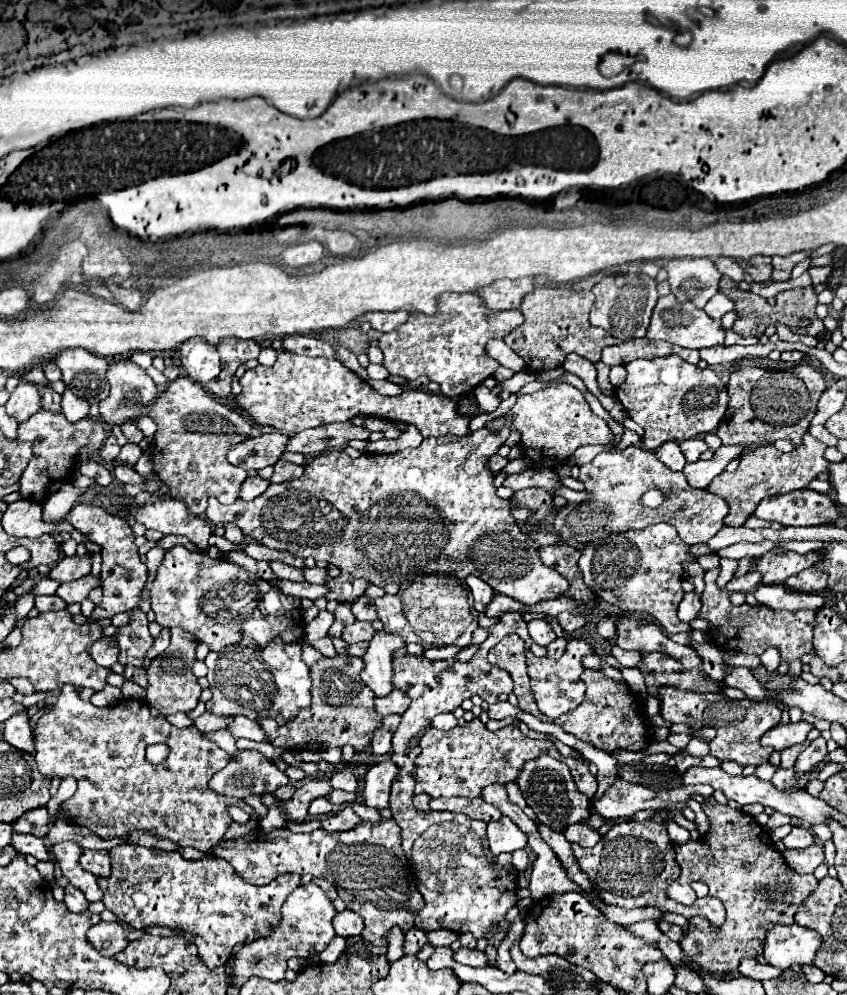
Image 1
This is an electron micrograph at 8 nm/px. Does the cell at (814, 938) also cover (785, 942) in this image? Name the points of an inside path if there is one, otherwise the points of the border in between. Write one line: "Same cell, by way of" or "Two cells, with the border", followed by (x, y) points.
Same cell, by way of (794, 949)

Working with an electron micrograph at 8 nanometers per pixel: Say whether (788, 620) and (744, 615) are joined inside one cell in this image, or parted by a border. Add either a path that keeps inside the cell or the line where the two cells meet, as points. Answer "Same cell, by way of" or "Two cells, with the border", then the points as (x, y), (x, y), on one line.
Same cell, by way of (783, 627), (773, 631)

